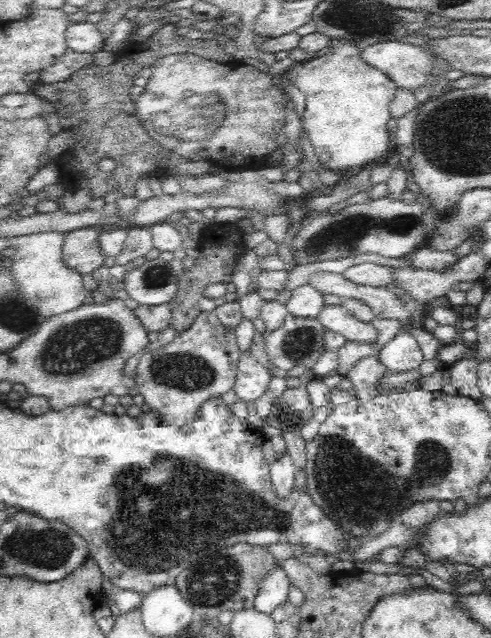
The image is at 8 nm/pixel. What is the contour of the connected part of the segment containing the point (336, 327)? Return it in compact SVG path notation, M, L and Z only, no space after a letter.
M325 304L317 318L325 330L339 333L348 341L375 343L378 339L378 331L371 322L367 324L358 321L341 304Z

